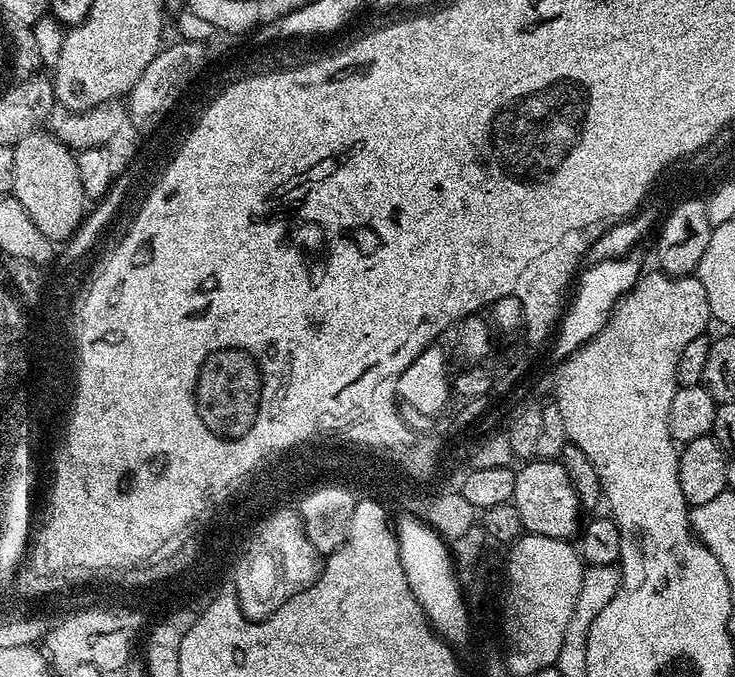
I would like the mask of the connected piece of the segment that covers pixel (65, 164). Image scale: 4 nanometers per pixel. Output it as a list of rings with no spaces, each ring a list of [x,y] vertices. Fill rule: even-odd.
[[[37,130],[25,137],[20,138],[14,145],[14,182],[12,183],[11,195],[16,197],[18,202],[22,202],[22,210],[30,214],[34,226],[46,234],[54,242],[67,242],[80,228],[80,224],[85,220],[85,215],[89,211],[90,201],[88,195],[82,190],[82,182],[78,179],[78,166],[73,149],[65,146],[55,134],[47,130]]]

